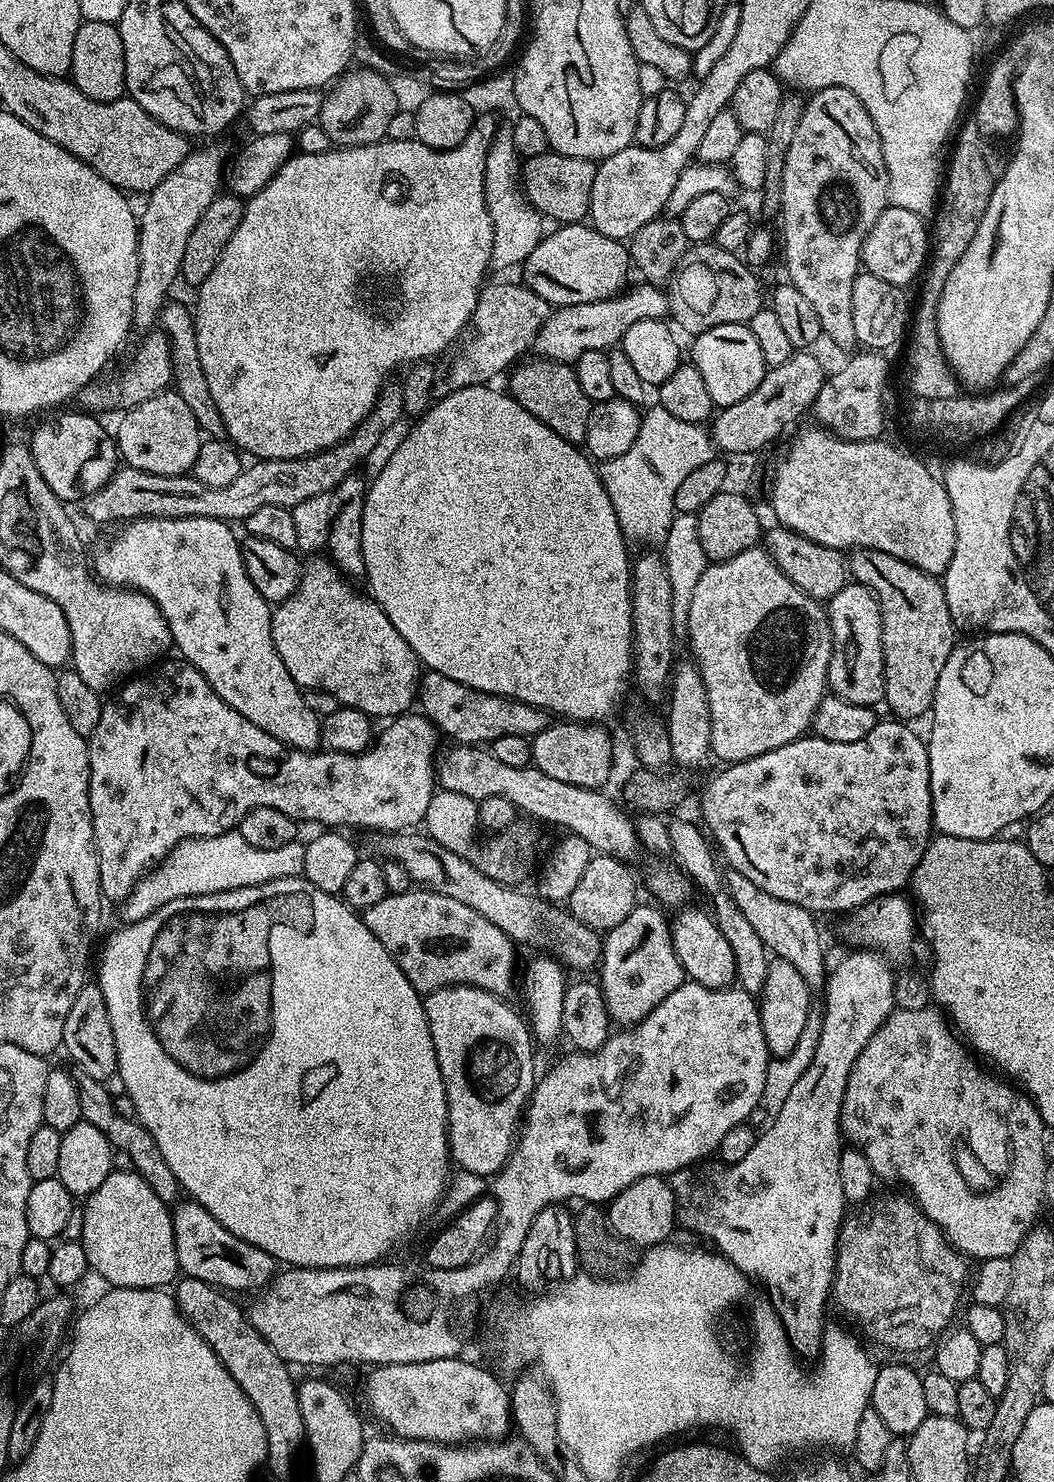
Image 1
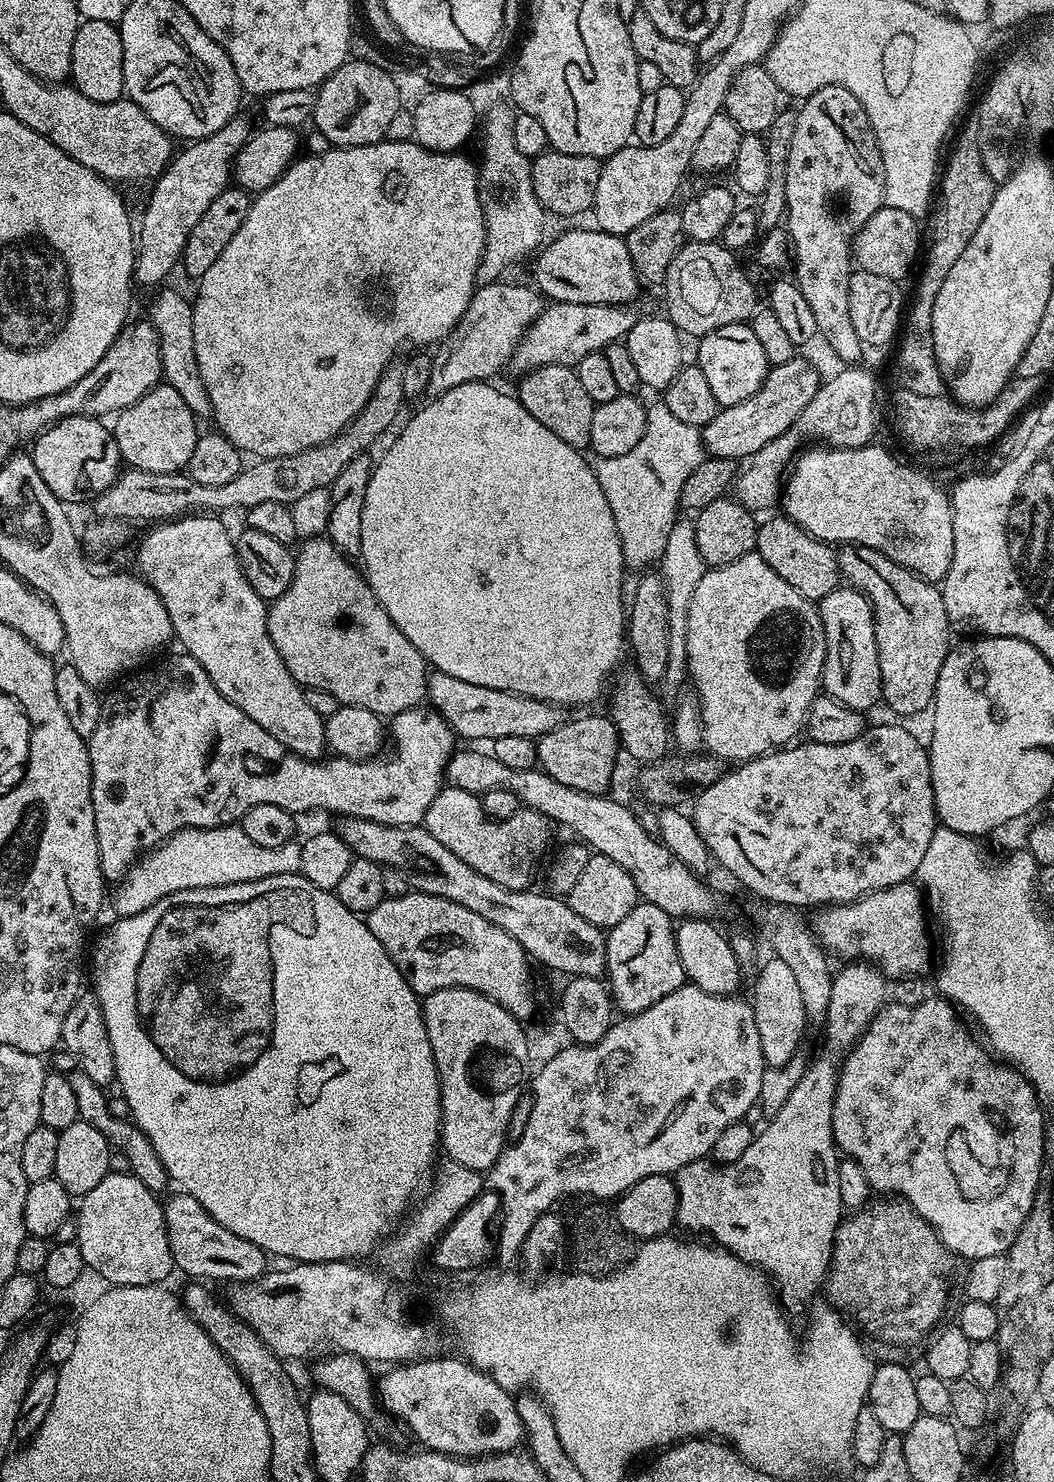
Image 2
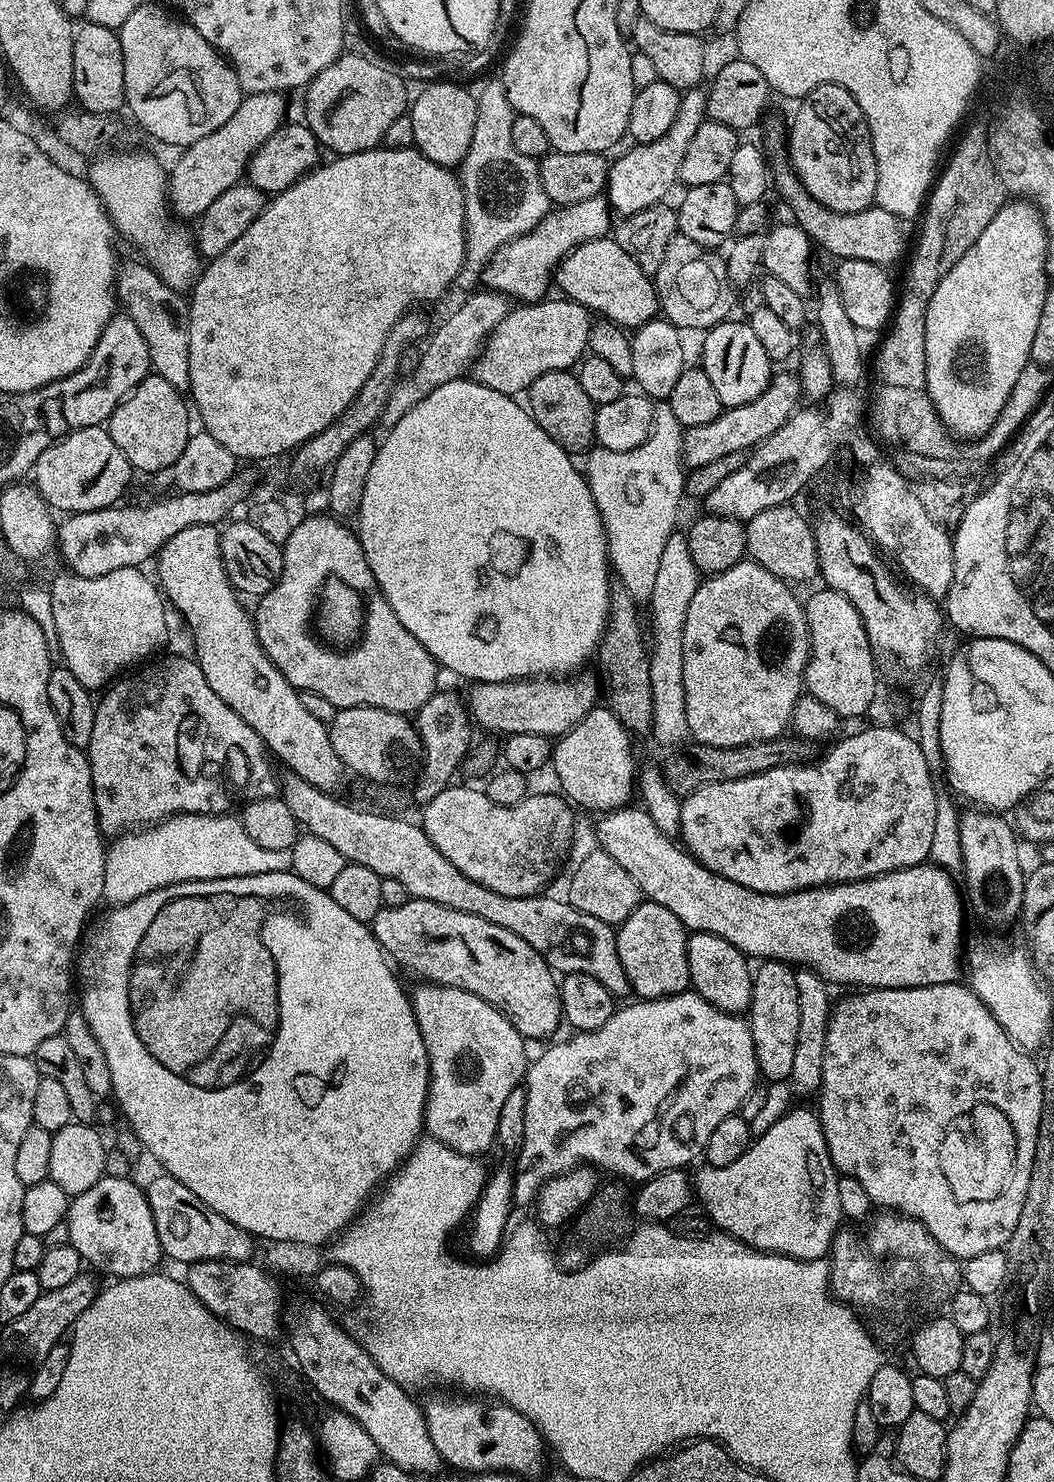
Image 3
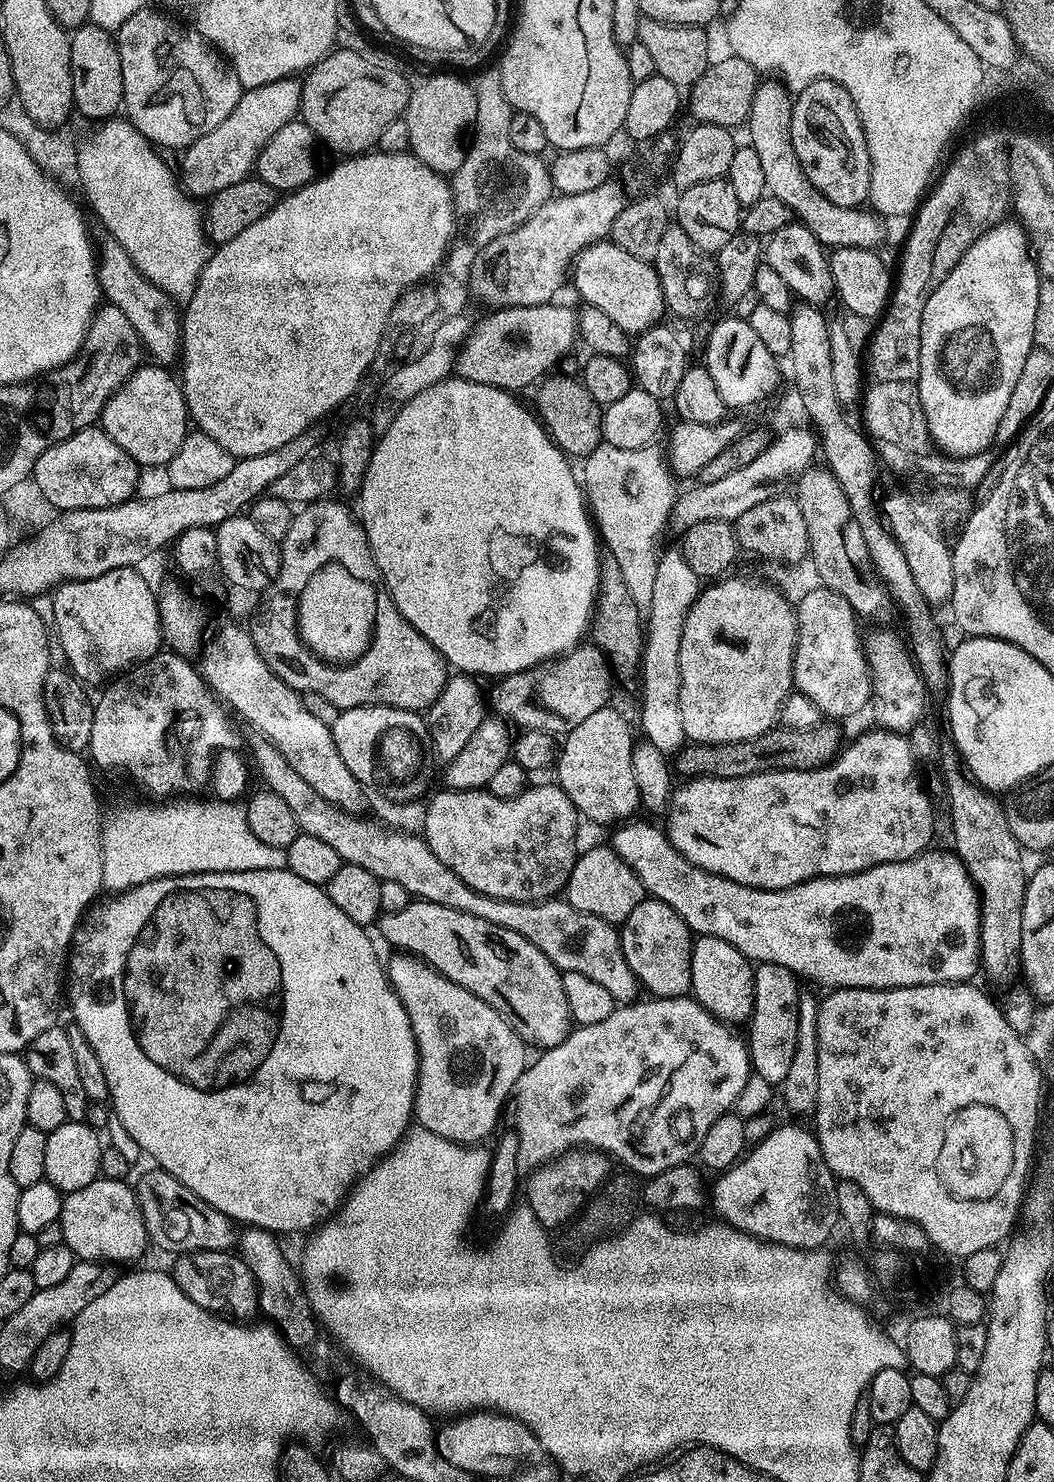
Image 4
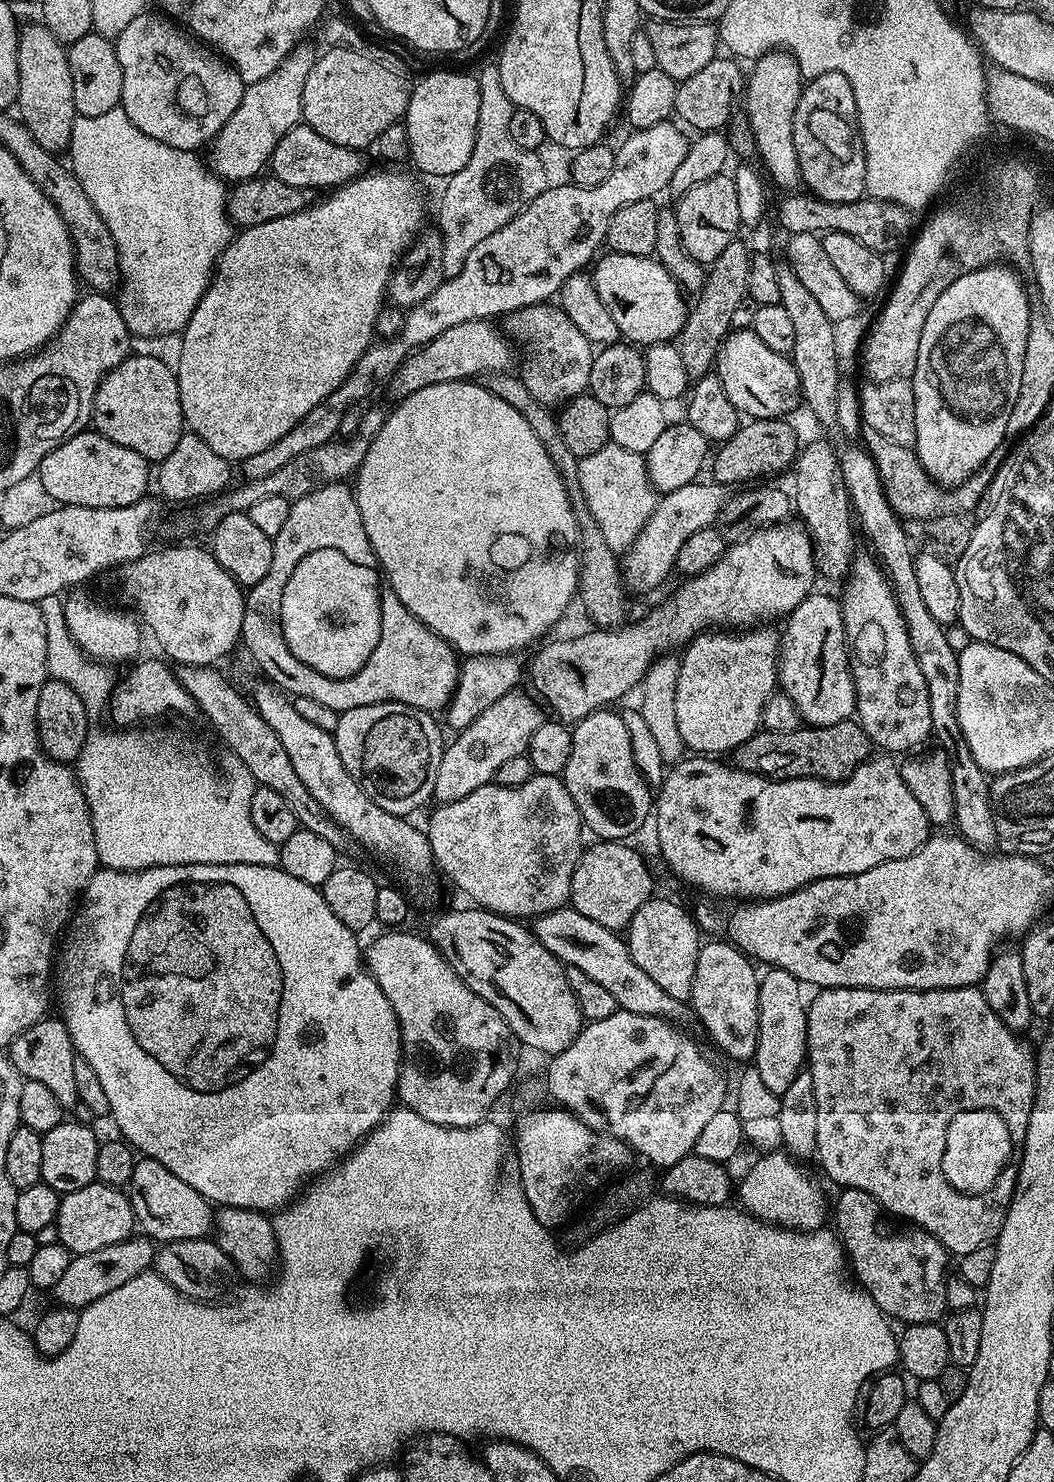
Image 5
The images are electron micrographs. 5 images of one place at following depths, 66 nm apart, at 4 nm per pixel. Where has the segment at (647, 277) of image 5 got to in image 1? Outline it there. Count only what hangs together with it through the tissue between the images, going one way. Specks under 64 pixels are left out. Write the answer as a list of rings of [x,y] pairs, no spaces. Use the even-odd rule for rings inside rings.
[[[584,222],[566,224],[555,230],[557,232],[553,236],[545,235],[543,240],[538,242],[522,265],[523,283],[532,288],[534,294],[540,295],[551,306],[567,306],[609,300],[611,296],[617,295],[625,287],[624,279],[627,278],[628,272],[630,273],[630,257],[627,247],[621,241],[603,236]]]

